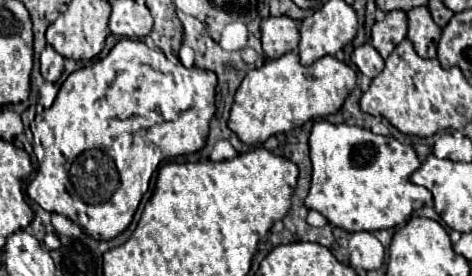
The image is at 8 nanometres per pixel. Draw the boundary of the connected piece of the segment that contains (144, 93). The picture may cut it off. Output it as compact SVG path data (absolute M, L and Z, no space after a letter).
M122 38L110 52L108 56L72 72L64 84L60 86L60 92L54 100L54 104L37 114L32 128L33 133L33 152L38 161L38 172L35 173L34 179L26 189L26 195L32 198L34 202L38 202L44 210L48 212L58 212L62 216L68 216L74 224L78 224L88 236L98 238L98 240L112 240L114 236L122 234L132 218L134 212L142 200L143 194L148 190L149 182L152 175L159 168L160 163L165 162L166 158L172 156L180 156L180 154L192 154L196 150L200 150L206 144L206 136L208 136L208 124L214 116L214 88L217 87L217 76L214 72L193 67L185 68L179 61L174 64L164 56L162 50L152 50L148 48L142 40L130 40L130 38Z

